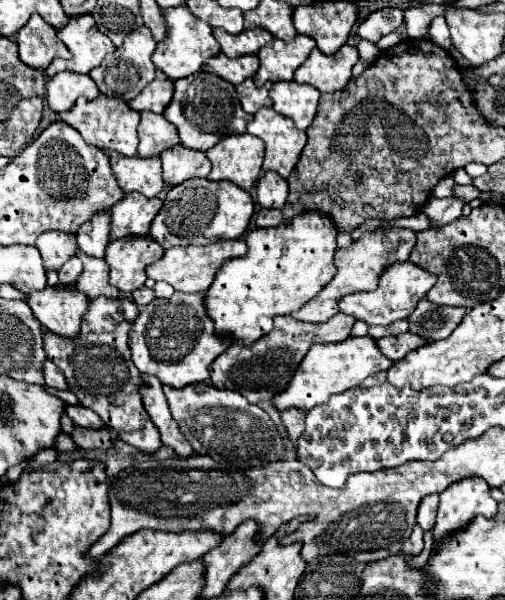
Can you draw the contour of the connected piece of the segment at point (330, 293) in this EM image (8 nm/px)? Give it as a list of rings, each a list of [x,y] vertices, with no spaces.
[[[382,226],[372,232],[364,232],[358,240],[354,240],[348,248],[336,250],[336,276],[322,288],[318,296],[314,296],[308,304],[304,304],[292,316],[302,322],[326,322],[334,314],[338,314],[338,302],[352,292],[366,292],[378,288],[380,274],[394,262],[406,262],[412,248],[416,244],[416,232],[410,228],[396,228],[396,226]]]

